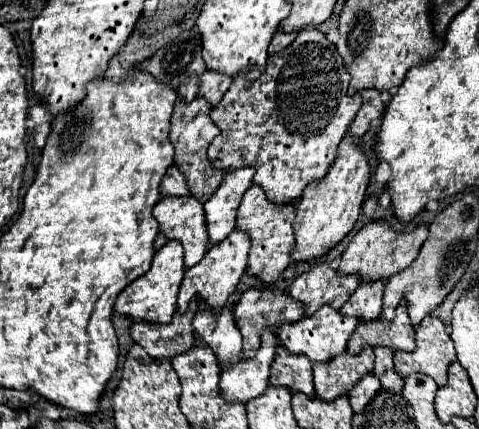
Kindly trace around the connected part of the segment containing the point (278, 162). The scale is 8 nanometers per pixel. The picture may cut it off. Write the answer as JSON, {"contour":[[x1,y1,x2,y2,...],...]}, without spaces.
{"contour":[[316,28,302,30,292,46,288,46,288,50,282,50,280,54,268,58,266,70,256,80,256,86,252,86,252,90,244,90,244,78,234,78,220,104,212,108,210,118,220,128,220,134,208,148,212,168,234,172,236,168,250,166,256,170,252,182,266,192,266,198,270,202,276,202,278,206,296,202,310,182,320,182,320,178,326,176,332,160,336,158,338,144,346,136,348,124,354,120,356,112,362,106,360,94,346,94,348,82,348,72,334,44,330,44,326,36]]}

